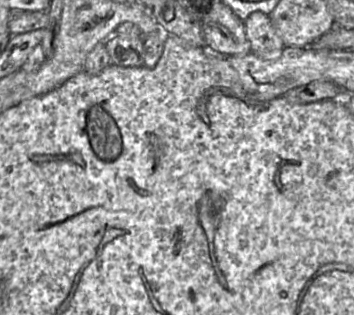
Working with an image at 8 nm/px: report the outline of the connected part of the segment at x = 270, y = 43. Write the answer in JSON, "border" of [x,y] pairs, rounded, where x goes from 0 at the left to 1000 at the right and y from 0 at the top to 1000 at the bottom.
{"border":[[[720,35],[689,63],[689,83],[709,165],[743,187],[791,181],[802,133],[782,108],[757,48]]]}

